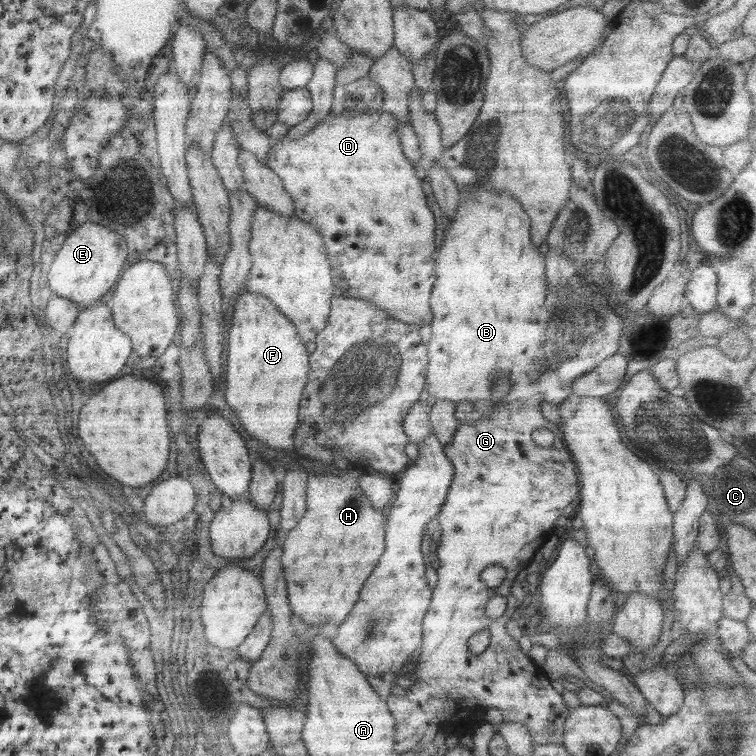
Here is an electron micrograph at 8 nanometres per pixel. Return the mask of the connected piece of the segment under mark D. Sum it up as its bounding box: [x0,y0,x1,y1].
[264,106,435,327]

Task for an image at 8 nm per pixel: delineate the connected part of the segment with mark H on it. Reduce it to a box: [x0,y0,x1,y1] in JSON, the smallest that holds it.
[279,470,385,630]

